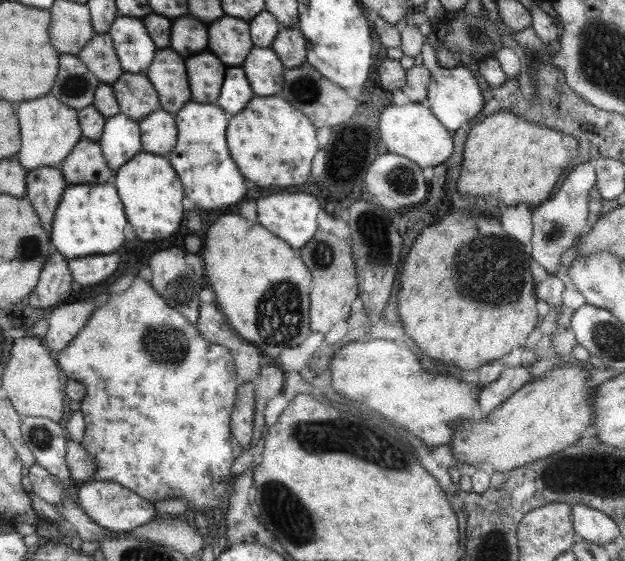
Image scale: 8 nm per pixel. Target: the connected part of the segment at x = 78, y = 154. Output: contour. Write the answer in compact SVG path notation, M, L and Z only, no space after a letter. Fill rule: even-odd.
M81 138L57 168L62 171L67 184L103 184L114 174L106 164L98 143Z

